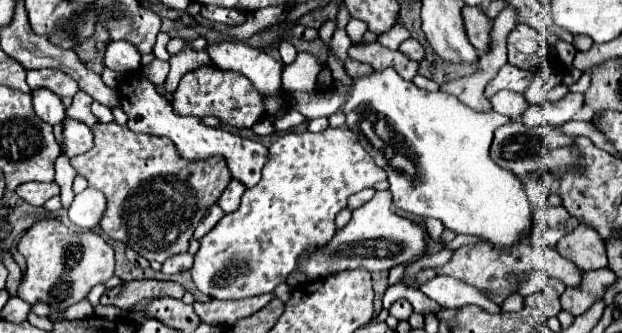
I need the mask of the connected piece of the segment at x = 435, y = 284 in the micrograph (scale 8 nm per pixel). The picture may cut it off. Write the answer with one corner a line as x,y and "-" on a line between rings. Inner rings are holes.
435,276
433,280
427,280
417,286
427,298
435,300
443,308
461,308
465,304
475,304
485,308
491,314
503,312
501,306
493,304
489,298
485,298
475,286
451,278
451,276

